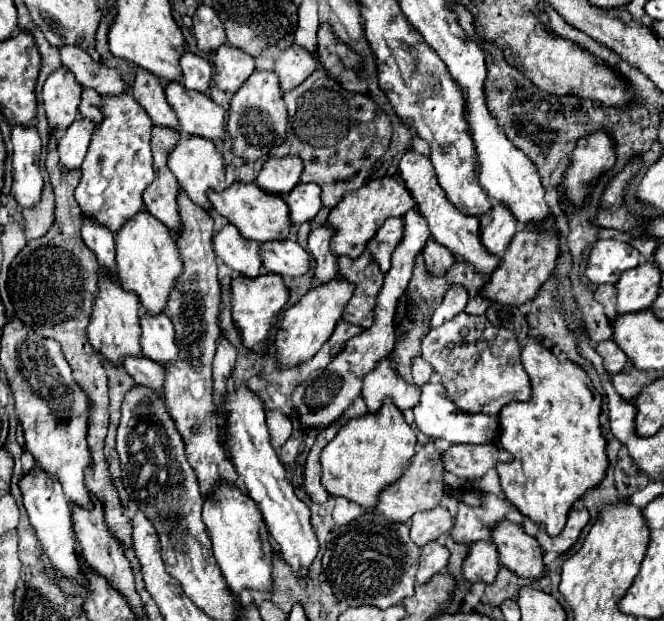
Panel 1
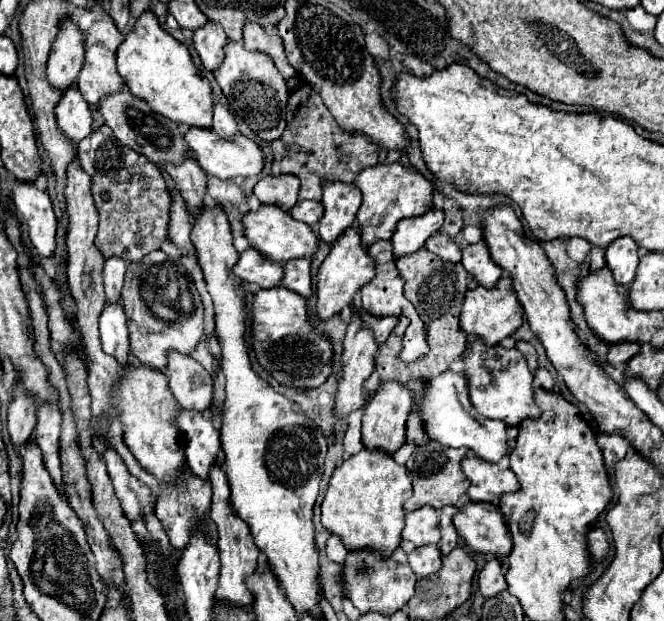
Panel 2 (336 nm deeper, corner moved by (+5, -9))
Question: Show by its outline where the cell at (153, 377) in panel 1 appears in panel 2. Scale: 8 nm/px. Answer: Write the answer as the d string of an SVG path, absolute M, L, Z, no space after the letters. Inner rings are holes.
M179 410L177 426L189 438L191 444L185 446L191 472L203 480L209 480L209 470L219 462L221 454L219 432L215 430L213 422L207 420L203 414L187 410Z

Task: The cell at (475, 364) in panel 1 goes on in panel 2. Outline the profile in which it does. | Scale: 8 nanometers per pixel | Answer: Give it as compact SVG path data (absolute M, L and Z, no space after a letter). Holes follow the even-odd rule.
M475 340L471 344L471 350L463 354L465 360L465 376L469 380L469 392L471 392L471 402L477 408L479 414L483 414L485 418L499 418L503 420L507 426L519 426L525 418L539 418L539 406L535 404L533 398L533 374L527 366L527 360L523 358L523 354L517 348L501 348L501 346L485 346L481 340Z

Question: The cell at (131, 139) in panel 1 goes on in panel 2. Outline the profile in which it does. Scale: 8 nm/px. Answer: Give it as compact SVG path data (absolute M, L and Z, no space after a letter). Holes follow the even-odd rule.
M107 258L105 268L103 268L103 280L105 280L105 294L107 302L115 304L121 300L121 288L123 288L123 278L125 278L127 262L119 258Z

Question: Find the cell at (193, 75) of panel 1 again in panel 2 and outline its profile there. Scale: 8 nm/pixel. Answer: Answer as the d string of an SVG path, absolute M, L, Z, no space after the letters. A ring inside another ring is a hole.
M215 102L215 114L213 114L213 130L221 138L231 138L239 134L237 118L228 106Z

